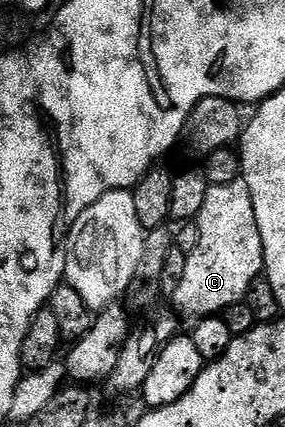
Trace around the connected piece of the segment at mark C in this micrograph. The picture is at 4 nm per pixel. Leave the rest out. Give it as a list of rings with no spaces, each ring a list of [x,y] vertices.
[[[243,180],[210,186],[205,203],[197,218],[200,239],[193,253],[187,255],[185,275],[177,283],[173,305],[184,318],[198,319],[222,314],[230,305],[238,305],[246,298],[250,285],[264,272],[261,231],[257,227],[257,215],[253,215],[253,195],[249,195],[249,183]]]

